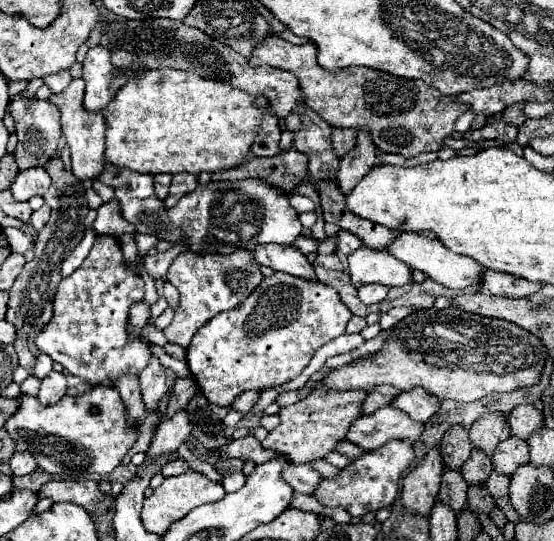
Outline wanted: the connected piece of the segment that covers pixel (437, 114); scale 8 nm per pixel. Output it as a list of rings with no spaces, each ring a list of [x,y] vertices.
[[[267,35],[249,55],[249,65],[271,65],[289,71],[299,81],[299,91],[307,107],[311,107],[331,127],[367,127],[381,151],[399,153],[403,157],[417,157],[423,151],[439,151],[441,141],[451,135],[453,123],[469,105],[457,103],[449,95],[441,95],[425,81],[399,79],[383,71],[367,67],[347,67],[329,71],[317,63],[315,43],[293,45],[283,37]]]

